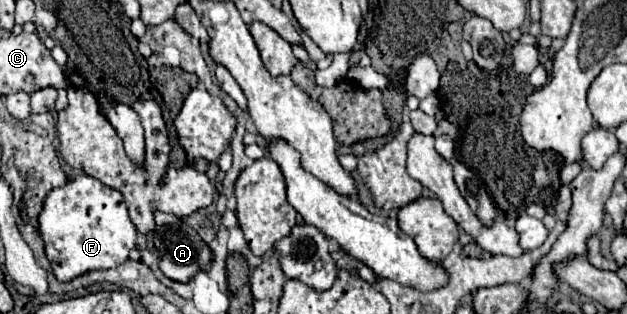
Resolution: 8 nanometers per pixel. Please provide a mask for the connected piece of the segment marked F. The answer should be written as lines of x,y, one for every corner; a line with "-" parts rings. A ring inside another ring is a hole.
86,174
70,180
64,188
50,190
38,222
46,256
60,282
68,282
90,270
120,266
136,246
138,236
122,194

